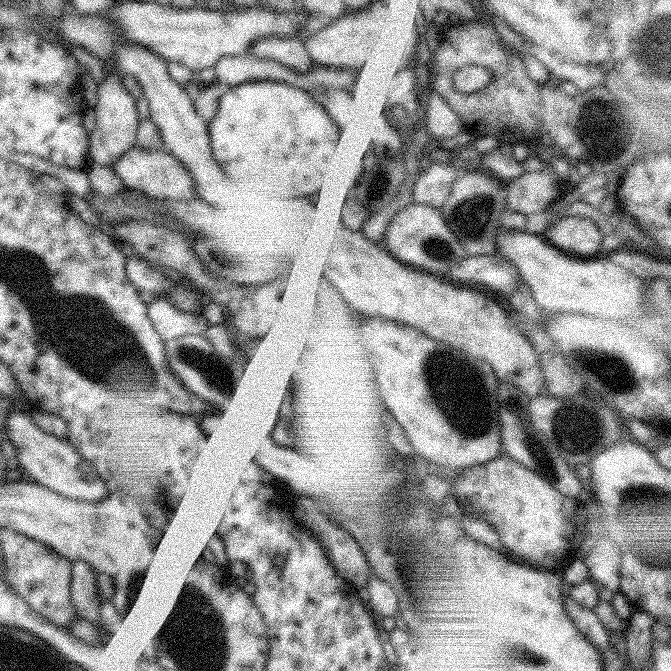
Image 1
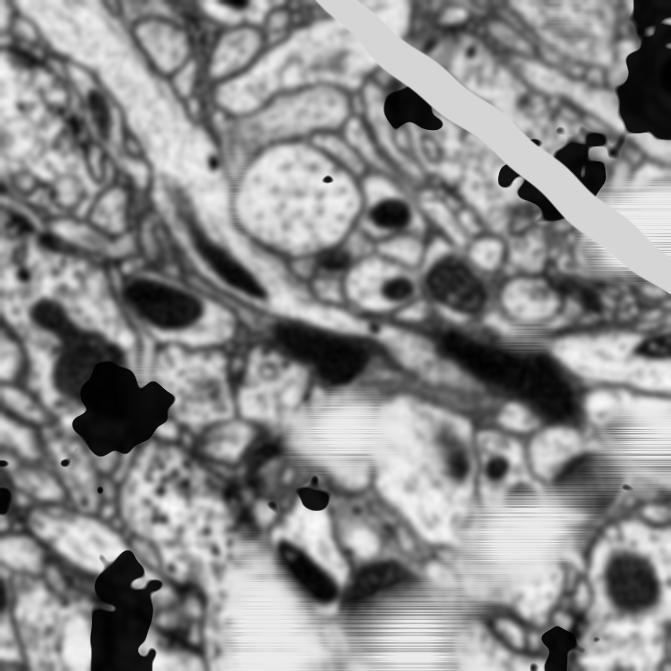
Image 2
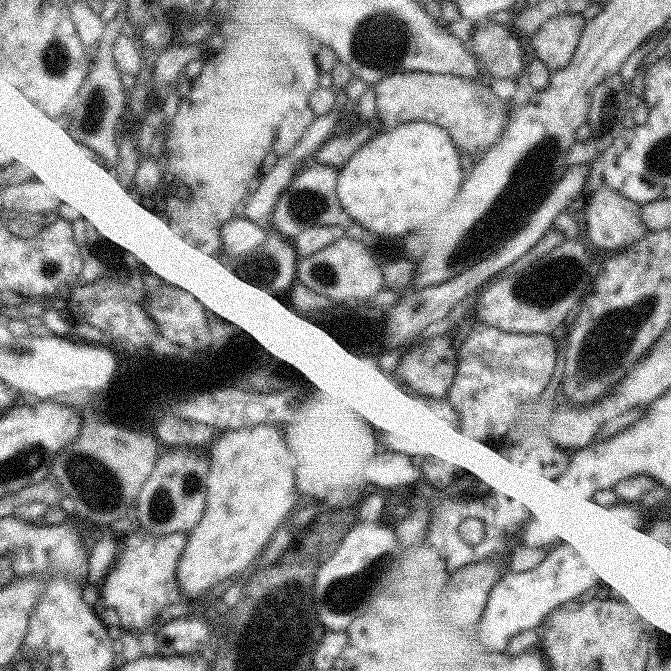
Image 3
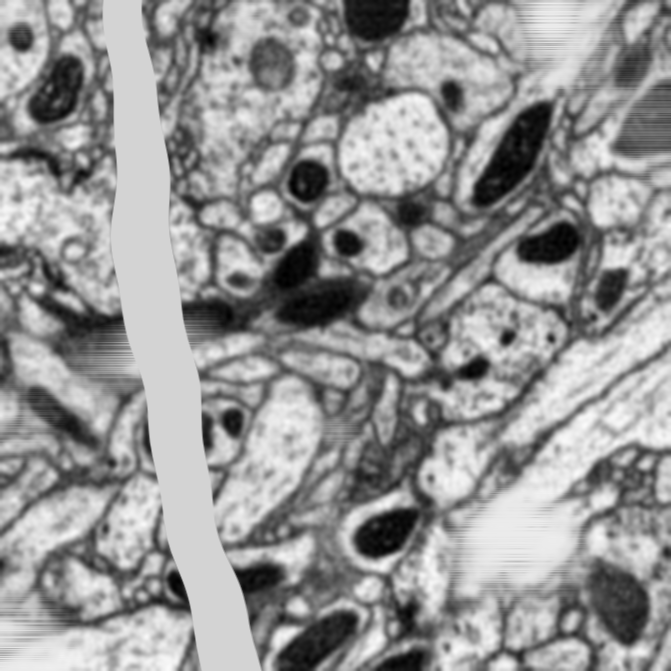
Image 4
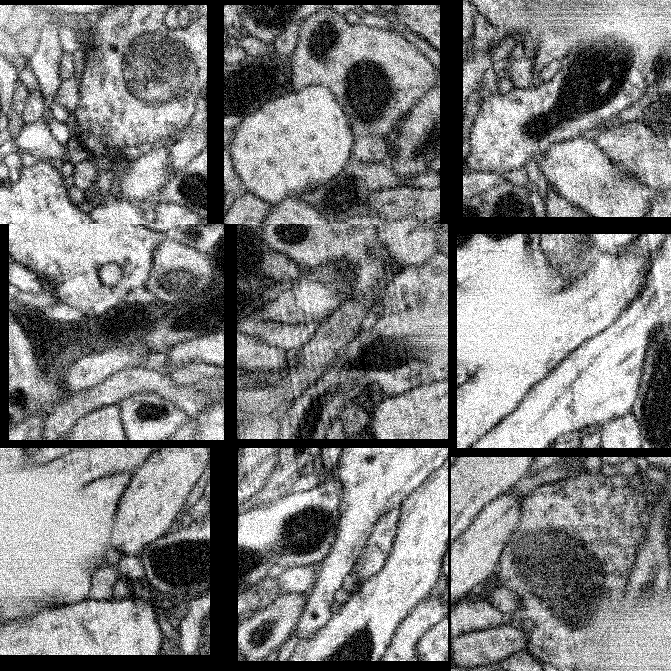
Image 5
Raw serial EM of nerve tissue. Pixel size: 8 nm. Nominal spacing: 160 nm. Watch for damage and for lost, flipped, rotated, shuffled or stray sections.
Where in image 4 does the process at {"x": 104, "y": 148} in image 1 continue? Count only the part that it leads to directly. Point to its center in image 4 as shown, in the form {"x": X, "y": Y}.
{"x": 619, "y": 201}

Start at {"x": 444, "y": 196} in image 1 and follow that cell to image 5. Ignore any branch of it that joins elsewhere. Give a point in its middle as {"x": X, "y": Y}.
{"x": 245, "y": 215}

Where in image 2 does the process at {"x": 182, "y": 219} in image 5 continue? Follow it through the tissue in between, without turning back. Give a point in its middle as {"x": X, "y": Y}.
{"x": 487, "y": 253}

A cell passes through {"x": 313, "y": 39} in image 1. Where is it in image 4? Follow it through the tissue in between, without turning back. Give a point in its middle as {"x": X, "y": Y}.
{"x": 465, "y": 85}

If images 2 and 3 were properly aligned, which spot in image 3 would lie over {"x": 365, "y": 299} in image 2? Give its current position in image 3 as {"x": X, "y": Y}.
{"x": 341, "y": 282}

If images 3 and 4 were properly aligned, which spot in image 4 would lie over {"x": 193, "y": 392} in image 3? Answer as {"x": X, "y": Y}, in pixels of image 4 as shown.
{"x": 232, "y": 329}

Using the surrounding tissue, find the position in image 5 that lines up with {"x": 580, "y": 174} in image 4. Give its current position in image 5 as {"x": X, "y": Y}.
{"x": 519, "y": 139}

